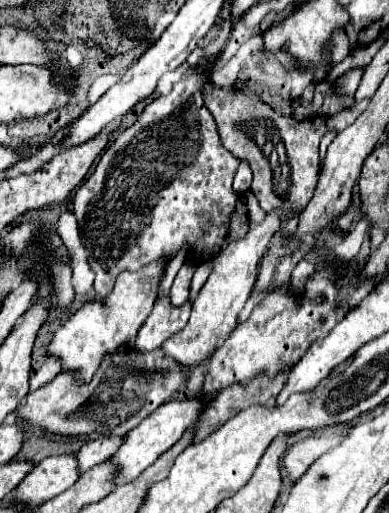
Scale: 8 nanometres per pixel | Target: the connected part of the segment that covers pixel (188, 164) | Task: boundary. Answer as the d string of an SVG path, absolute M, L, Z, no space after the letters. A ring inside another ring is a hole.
M224 26L224 30L220 30L222 34L220 34L218 38L214 38L208 46L200 48L202 56L198 58L198 62L196 62L194 66L190 66L190 68L184 72L182 80L178 80L178 82L174 84L172 92L166 94L166 96L160 96L158 100L154 100L152 104L148 104L148 106L144 108L144 112L140 114L140 118L134 122L134 126L130 126L128 130L124 130L124 132L106 148L106 152L102 154L102 158L100 158L96 170L94 170L92 176L78 188L78 192L76 192L76 196L74 196L74 214L76 214L78 224L80 224L80 236L82 236L82 244L86 246L86 252L88 252L88 262L90 262L92 270L96 272L94 290L96 290L96 296L98 296L98 298L104 298L104 296L112 290L114 280L116 280L116 276L118 276L122 270L132 270L132 272L134 272L134 270L138 270L138 268L144 266L144 264L150 264L150 262L154 262L154 260L164 258L166 254L176 256L178 250L180 250L182 246L186 246L186 244L188 244L188 250L194 252L196 256L212 258L212 256L220 254L220 250L224 250L224 248L228 246L228 242L232 242L232 240L236 240L236 238L242 238L242 236L248 232L248 210L246 210L244 198L242 198L240 194L234 194L234 192L232 192L232 180L234 180L234 174L236 174L236 170L238 170L238 158L234 158L228 150L224 150L224 146L222 146L222 142L220 142L220 136L218 136L218 132L216 132L216 122L214 122L212 114L208 112L208 108L204 106L204 98L202 98L204 94L202 94L202 90L200 90L200 86L204 86L204 82L208 80L208 66L210 66L212 60L224 50L224 46L226 46L226 42L228 42L228 36L230 36L230 30L232 30L232 26Z

